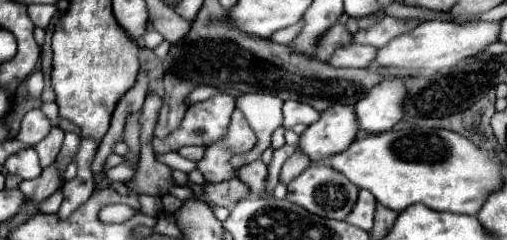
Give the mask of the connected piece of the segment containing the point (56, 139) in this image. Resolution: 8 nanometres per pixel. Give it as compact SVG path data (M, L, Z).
M52 127L52 131L48 133L46 139L42 139L34 149L40 157L40 167L46 169L50 163L56 161L58 153L60 153L60 147L62 147L62 139L64 139L64 131L58 129L58 127Z

